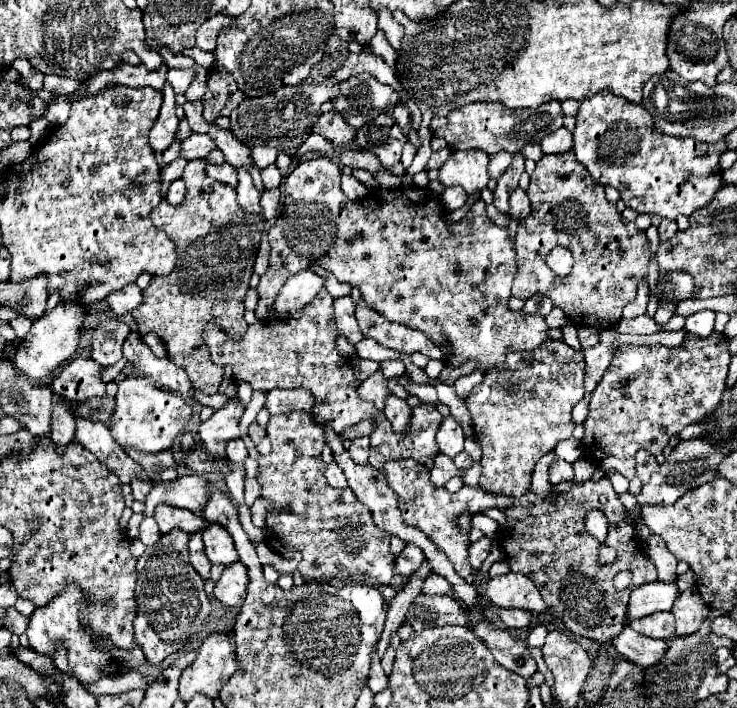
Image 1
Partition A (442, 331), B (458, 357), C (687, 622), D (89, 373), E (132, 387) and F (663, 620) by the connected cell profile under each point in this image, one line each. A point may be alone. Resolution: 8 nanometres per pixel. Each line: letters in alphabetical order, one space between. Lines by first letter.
A B
C
D
E
F

